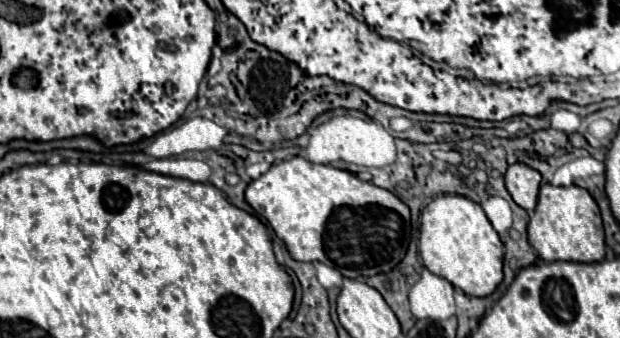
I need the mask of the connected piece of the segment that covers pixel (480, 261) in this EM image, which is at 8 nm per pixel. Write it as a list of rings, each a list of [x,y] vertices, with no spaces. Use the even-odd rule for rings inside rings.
[[[439,194],[421,212],[419,256],[423,266],[441,274],[469,296],[489,296],[503,280],[503,242],[481,206],[459,194]]]

